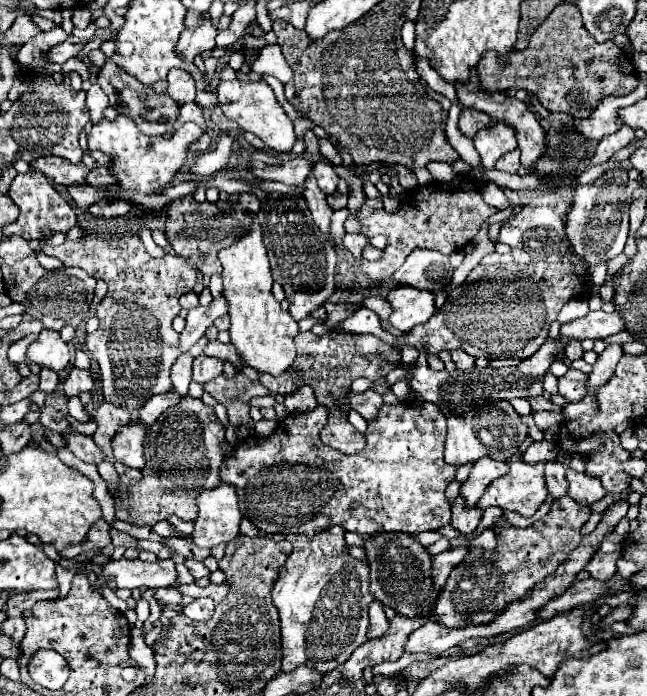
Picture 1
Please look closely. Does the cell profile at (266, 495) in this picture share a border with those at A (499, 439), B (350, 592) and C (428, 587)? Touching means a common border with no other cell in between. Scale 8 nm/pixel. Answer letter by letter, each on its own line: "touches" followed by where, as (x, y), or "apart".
A: touches (444, 444)
B: touches (317, 532)
C: touches (391, 531)

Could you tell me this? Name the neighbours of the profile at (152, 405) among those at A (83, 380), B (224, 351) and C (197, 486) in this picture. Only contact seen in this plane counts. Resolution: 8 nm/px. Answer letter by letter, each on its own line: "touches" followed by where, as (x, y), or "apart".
A: apart
B: apart
C: touches (163, 412)

